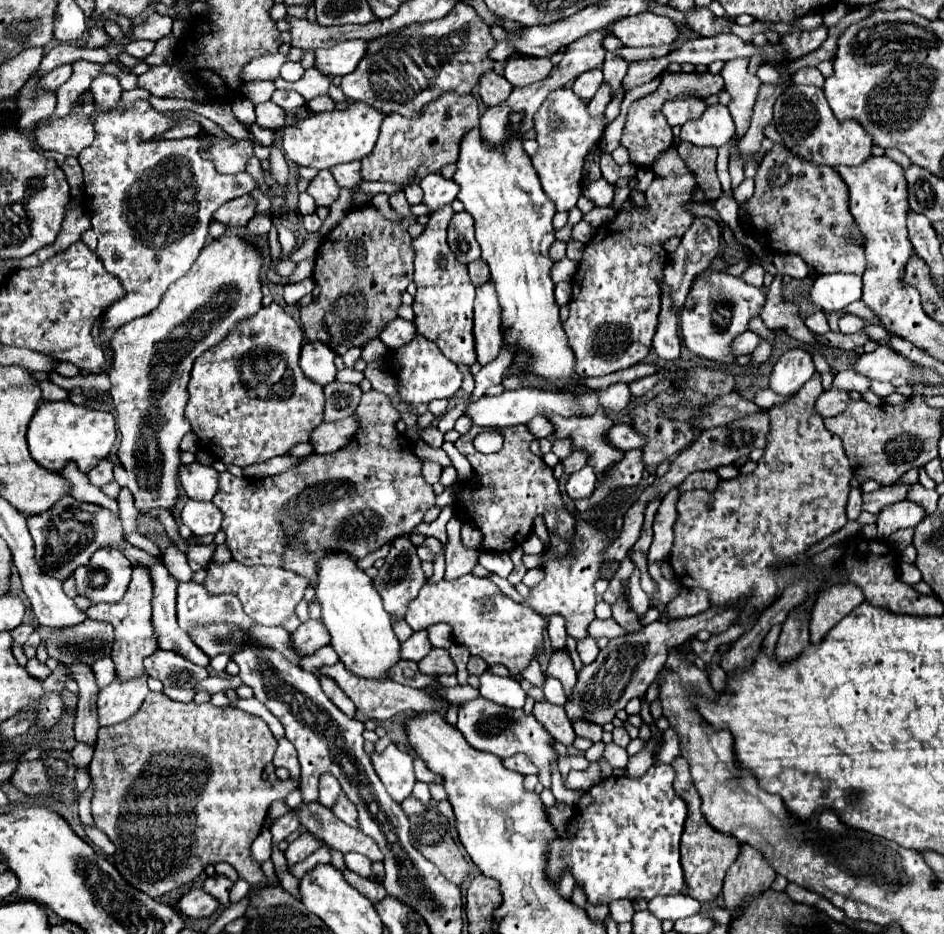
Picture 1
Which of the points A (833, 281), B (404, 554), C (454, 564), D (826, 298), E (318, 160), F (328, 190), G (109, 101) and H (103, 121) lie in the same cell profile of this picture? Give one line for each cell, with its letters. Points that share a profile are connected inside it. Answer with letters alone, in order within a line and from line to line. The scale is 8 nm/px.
A D
B
C
E
F
G
H

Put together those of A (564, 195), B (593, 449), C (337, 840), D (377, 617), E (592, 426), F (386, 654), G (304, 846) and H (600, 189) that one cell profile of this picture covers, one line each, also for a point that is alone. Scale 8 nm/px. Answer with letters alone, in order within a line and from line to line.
A
B E
C
D F
G
H

